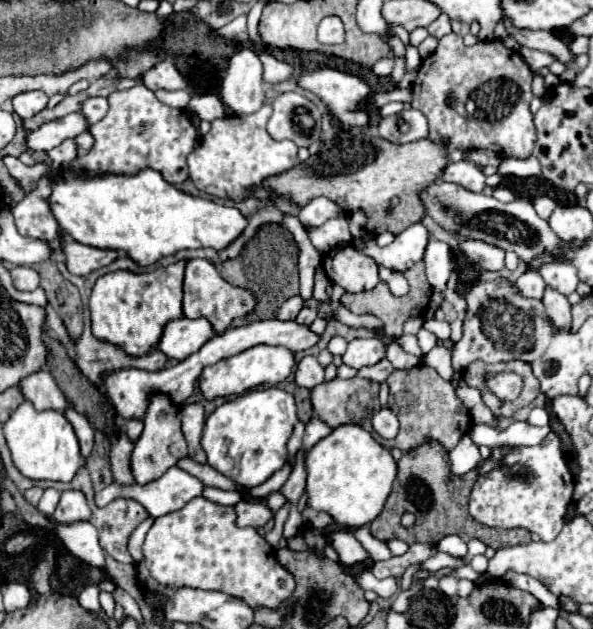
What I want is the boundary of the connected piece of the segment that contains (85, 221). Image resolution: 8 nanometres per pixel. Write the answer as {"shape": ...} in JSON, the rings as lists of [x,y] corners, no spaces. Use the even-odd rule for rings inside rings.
{"shape":[[[59,170],[59,176],[61,178],[53,184],[53,194],[49,202],[61,230],[81,244],[125,252],[139,266],[151,266],[157,260],[165,256],[173,256],[183,248],[225,250],[247,228],[247,218],[237,208],[223,206],[209,198],[191,196],[175,188],[173,184],[169,184],[155,170],[143,170],[137,176],[107,174],[99,178],[89,178],[87,174],[71,174],[67,170]]]}

